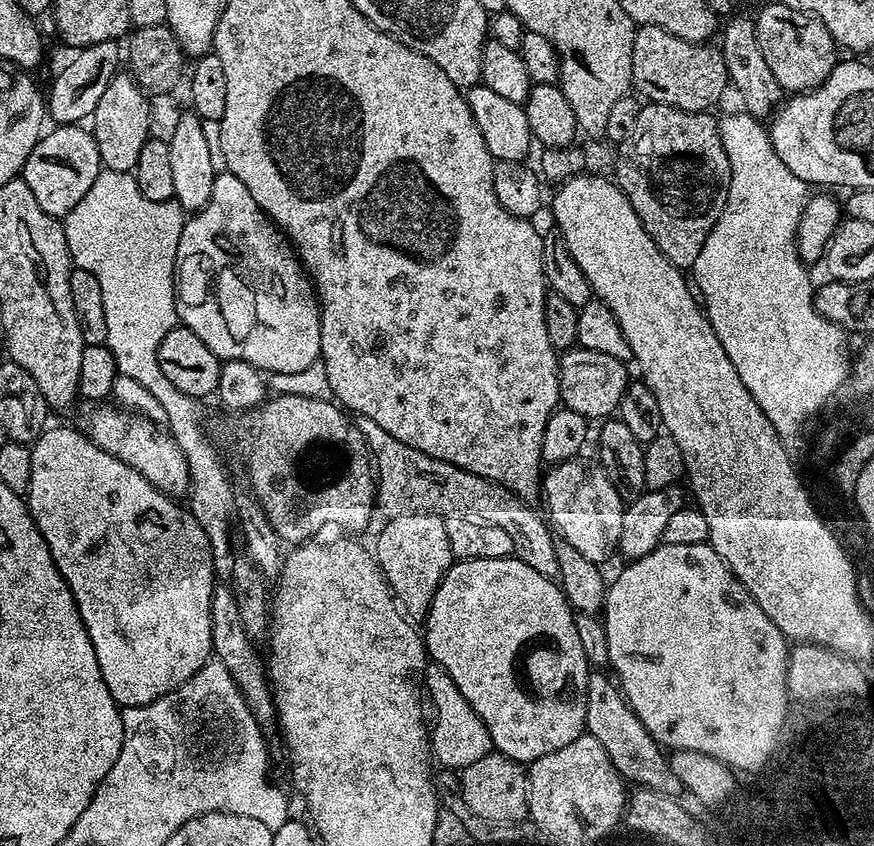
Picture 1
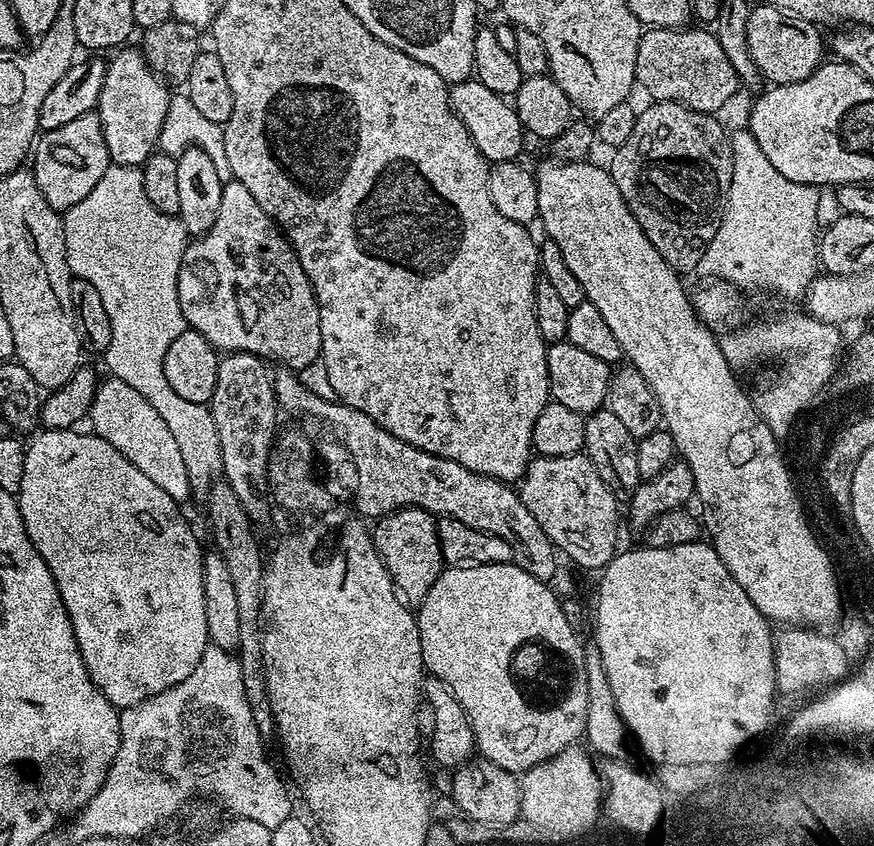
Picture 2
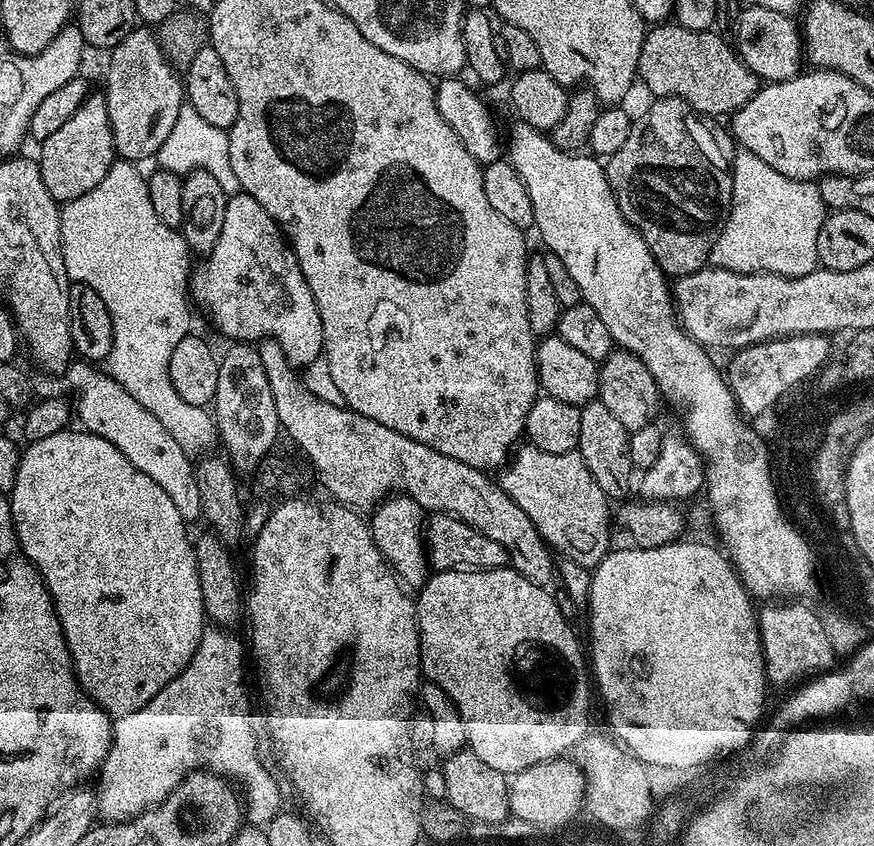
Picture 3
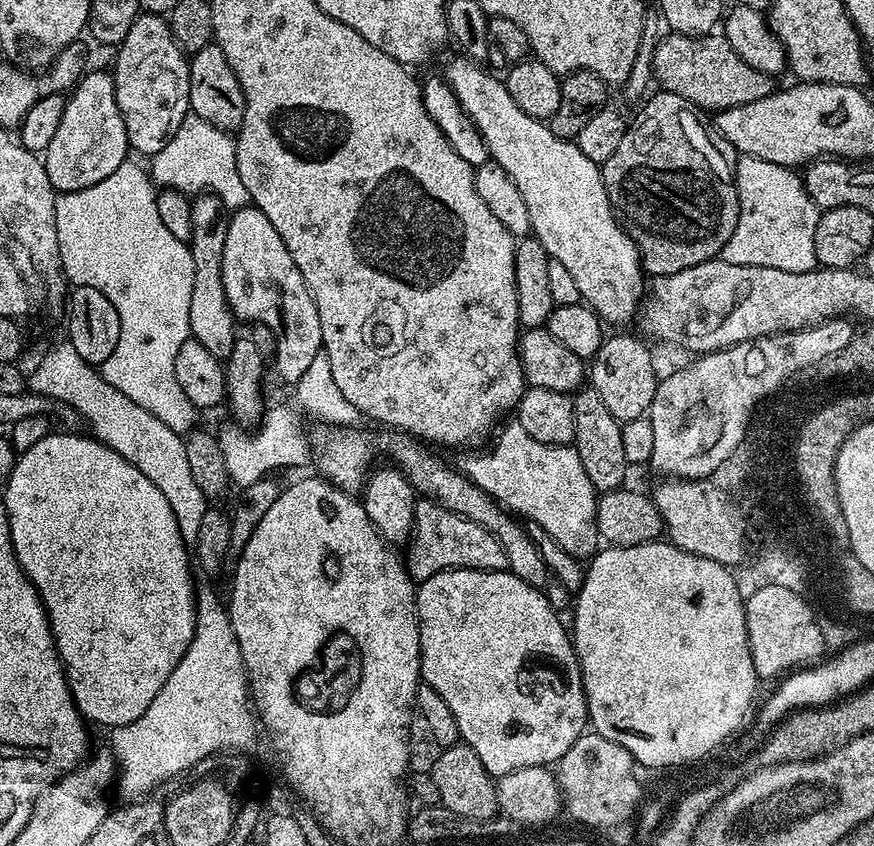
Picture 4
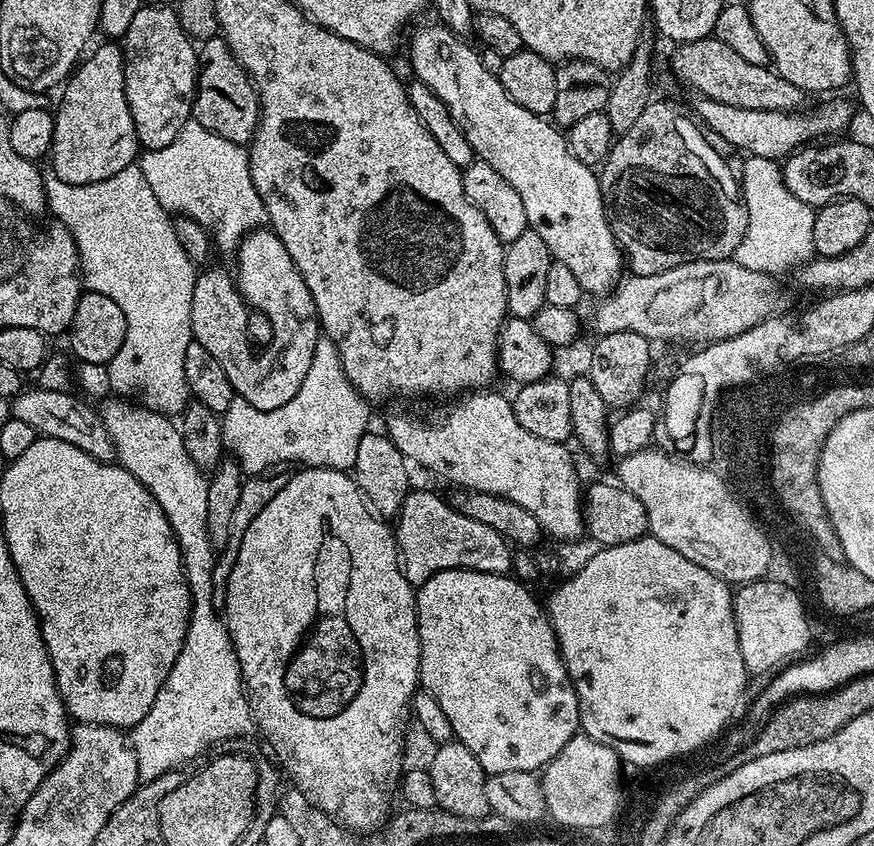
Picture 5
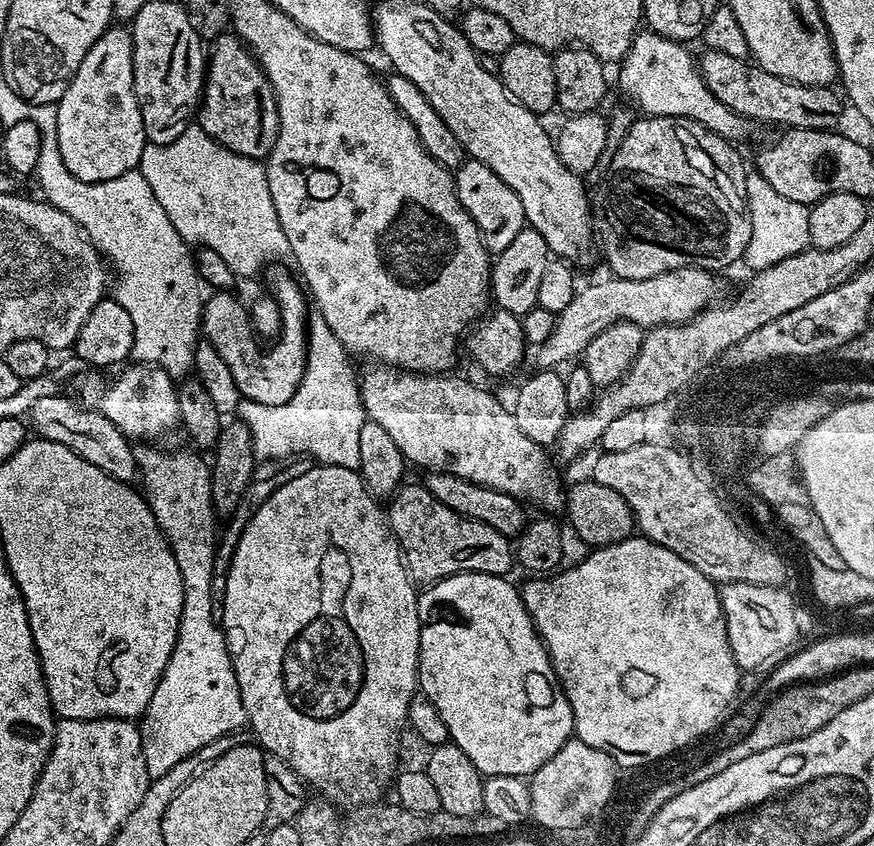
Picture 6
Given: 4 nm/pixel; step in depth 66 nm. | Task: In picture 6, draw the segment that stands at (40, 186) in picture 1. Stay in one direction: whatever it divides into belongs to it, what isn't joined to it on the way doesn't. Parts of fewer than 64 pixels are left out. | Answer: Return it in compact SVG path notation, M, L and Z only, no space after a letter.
M109 26L90 46L82 66L66 86L66 94L55 106L58 154L74 178L97 184L139 169L146 141L142 110L134 94L132 33L127 27Z

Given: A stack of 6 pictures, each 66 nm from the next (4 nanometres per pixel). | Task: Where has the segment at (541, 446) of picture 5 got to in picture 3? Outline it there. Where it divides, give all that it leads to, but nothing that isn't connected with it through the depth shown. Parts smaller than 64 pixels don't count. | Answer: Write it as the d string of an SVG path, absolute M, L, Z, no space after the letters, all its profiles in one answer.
M520 446L500 474L500 488L518 502L518 507L534 522L538 534L561 557L593 569L608 555L613 547L614 512L608 495L594 482L594 474L586 470L579 451L546 454L531 446Z

